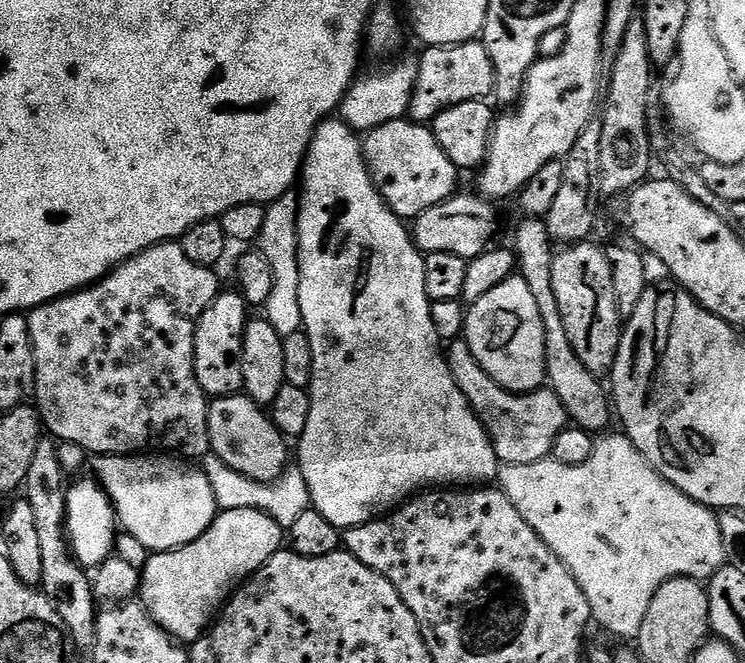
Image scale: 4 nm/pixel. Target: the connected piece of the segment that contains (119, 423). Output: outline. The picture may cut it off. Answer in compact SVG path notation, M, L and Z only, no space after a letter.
M169 242L167 244L156 244L152 248L142 250L134 258L130 258L124 264L120 264L113 272L109 272L108 275L103 276L101 280L97 280L95 284L88 285L87 288L81 288L79 292L71 292L69 296L59 296L57 300L51 300L45 304L40 304L37 308L31 309L27 313L28 325L30 326L30 338L32 339L32 345L34 346L34 362L36 363L36 390L34 393L34 407L37 412L40 413L40 418L45 429L48 428L53 437L57 441L63 442L65 440L68 444L73 444L76 448L85 448L86 451L92 452L96 456L135 456L137 454L175 454L180 458L203 458L209 455L212 443L210 442L210 434L208 433L208 405L210 403L209 397L204 395L202 386L198 382L196 377L196 371L194 370L194 338L196 337L196 327L198 322L202 318L204 311L209 308L217 296L222 291L222 285L220 280L216 277L217 273L211 268L203 268L198 266L198 262L190 262L190 258L186 258L186 254L182 254L182 246L178 242Z

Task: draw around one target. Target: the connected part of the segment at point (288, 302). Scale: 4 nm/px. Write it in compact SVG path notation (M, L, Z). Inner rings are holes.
M295 191L274 200L266 208L264 224L256 241L257 251L261 252L274 270L274 287L264 305L264 316L282 337L301 331L301 303L298 299L298 286L301 285L300 263L297 258L297 221L300 215L299 195Z

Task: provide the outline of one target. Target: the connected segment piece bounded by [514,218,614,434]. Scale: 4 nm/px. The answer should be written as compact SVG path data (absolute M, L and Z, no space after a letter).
M528 218L523 221L524 229L516 236L514 251L518 257L518 275L530 286L530 294L534 294L534 302L538 302L538 314L542 318L542 329L545 331L545 370L547 387L562 402L569 421L585 432L600 434L611 420L614 420L614 404L610 392L602 385L601 377L595 376L586 366L582 366L582 358L570 346L570 337L566 334L566 326L562 322L562 310L558 310L558 298L554 298L554 274L552 273L552 257L554 241L542 227L541 221Z

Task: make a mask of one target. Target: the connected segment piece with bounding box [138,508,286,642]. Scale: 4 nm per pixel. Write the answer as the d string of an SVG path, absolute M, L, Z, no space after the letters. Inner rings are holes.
M262 510L221 511L214 523L194 542L169 552L149 555L142 569L139 599L148 607L148 612L168 631L169 636L177 642L195 642L211 629L218 613L223 609L232 593L253 576L274 553L281 551L286 540L285 529L278 521L270 518Z

